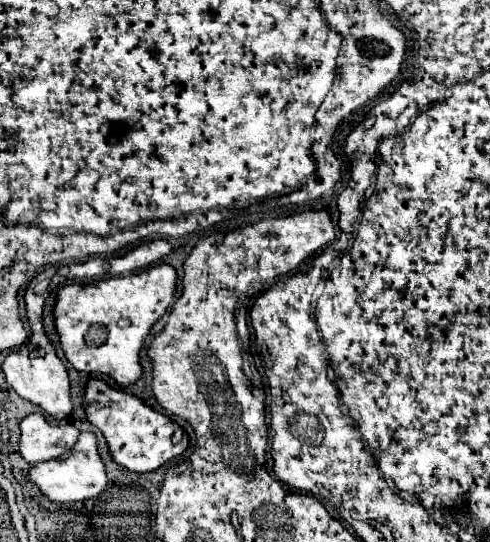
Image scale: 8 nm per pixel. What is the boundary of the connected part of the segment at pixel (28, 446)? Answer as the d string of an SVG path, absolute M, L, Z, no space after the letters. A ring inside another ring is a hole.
M30 414L20 420L18 452L28 464L46 462L70 450L78 434L80 432L72 424L56 426L46 422L42 414Z

